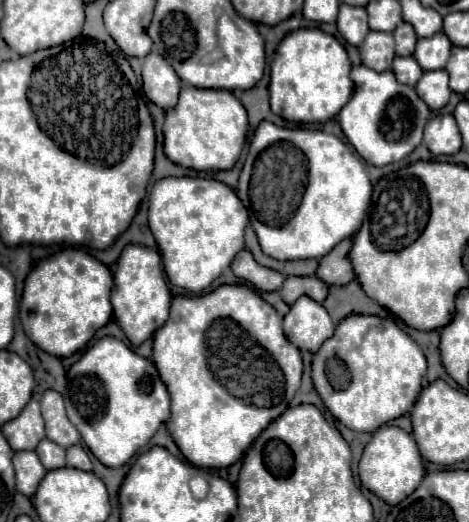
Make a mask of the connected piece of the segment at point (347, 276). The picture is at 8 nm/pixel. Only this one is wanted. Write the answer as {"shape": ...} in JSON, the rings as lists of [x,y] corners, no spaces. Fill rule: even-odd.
{"shape":[[[347,238],[343,242],[339,242],[339,246],[335,246],[335,250],[331,250],[331,254],[327,254],[327,258],[319,260],[317,276],[325,284],[349,284],[355,278],[353,264],[349,260],[351,244],[353,242]]]}

